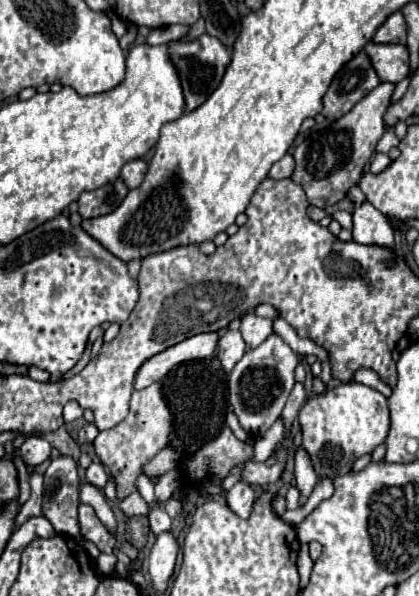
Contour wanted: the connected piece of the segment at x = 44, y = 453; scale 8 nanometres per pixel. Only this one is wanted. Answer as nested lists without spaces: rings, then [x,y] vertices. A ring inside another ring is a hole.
[[[34,435],[34,437],[26,437],[24,445],[20,447],[20,455],[26,463],[38,465],[50,457],[50,449],[52,449],[52,445],[44,437]]]

